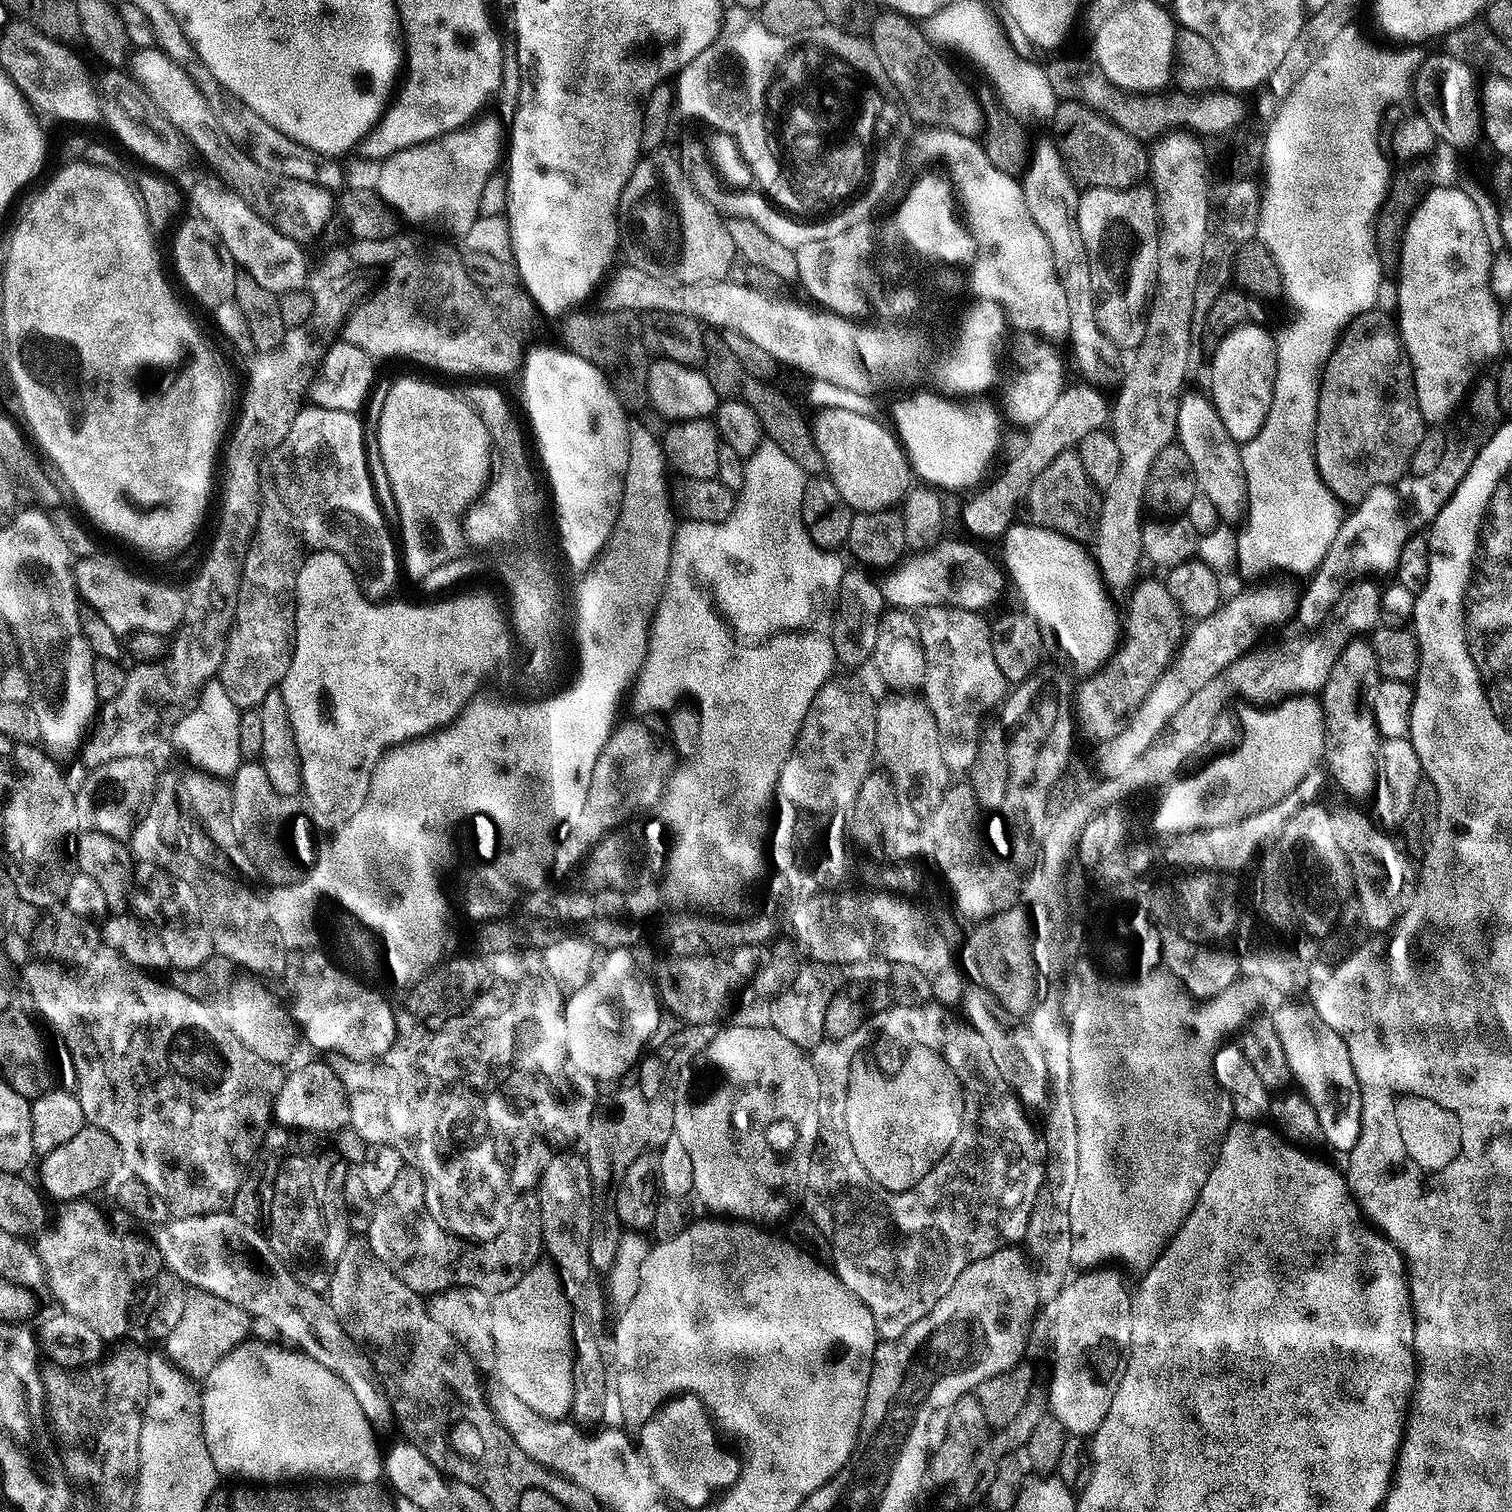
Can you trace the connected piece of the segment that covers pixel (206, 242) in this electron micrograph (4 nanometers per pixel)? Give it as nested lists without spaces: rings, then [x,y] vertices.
[[[199,218],[188,220],[176,232],[176,241],[172,244],[172,256],[176,259],[176,272],[188,292],[208,310],[215,310],[220,304],[227,304],[234,294],[236,281],[236,261],[232,259],[226,246],[218,238],[214,226]]]

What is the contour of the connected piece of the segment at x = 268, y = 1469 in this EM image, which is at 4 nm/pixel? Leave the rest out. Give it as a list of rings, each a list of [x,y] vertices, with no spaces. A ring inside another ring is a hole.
[[[255,1338],[240,1344],[230,1354],[226,1354],[210,1370],[210,1374],[202,1381],[200,1392],[200,1417],[202,1418],[202,1430],[206,1450],[210,1454],[212,1464],[217,1473],[224,1476],[241,1476],[244,1482],[288,1482],[291,1476],[340,1476],[344,1482],[373,1482],[382,1476],[382,1452],[376,1449],[376,1442],[372,1438],[372,1432],[368,1426],[369,1414],[365,1411],[365,1405],[360,1404],[359,1398],[352,1393],[348,1381],[343,1375],[331,1372],[328,1364],[320,1364],[314,1358],[306,1356],[303,1352],[293,1350],[288,1346],[276,1344],[263,1344]]]

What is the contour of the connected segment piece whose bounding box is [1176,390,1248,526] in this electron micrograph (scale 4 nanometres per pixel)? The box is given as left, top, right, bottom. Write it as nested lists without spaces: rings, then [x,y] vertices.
[[[1188,390],[1180,396],[1176,415],[1176,440],[1186,450],[1186,454],[1190,454],[1199,491],[1212,500],[1219,519],[1228,526],[1235,526],[1239,520],[1241,523],[1245,519],[1248,502],[1248,487],[1240,461],[1241,445],[1228,433],[1226,426],[1222,426],[1218,410],[1205,393],[1203,396],[1200,392]]]

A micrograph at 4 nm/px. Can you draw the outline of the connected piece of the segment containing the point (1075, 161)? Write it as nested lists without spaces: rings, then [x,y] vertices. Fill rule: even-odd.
[[[1071,102],[1057,103],[1054,123],[1056,123],[1055,135],[1058,137],[1058,147],[1060,153],[1064,155],[1064,164],[1081,189],[1109,188],[1123,192],[1125,188],[1135,188],[1145,183],[1144,176],[1149,175],[1149,149],[1145,146],[1143,148],[1135,135],[1112,124],[1094,109]]]

